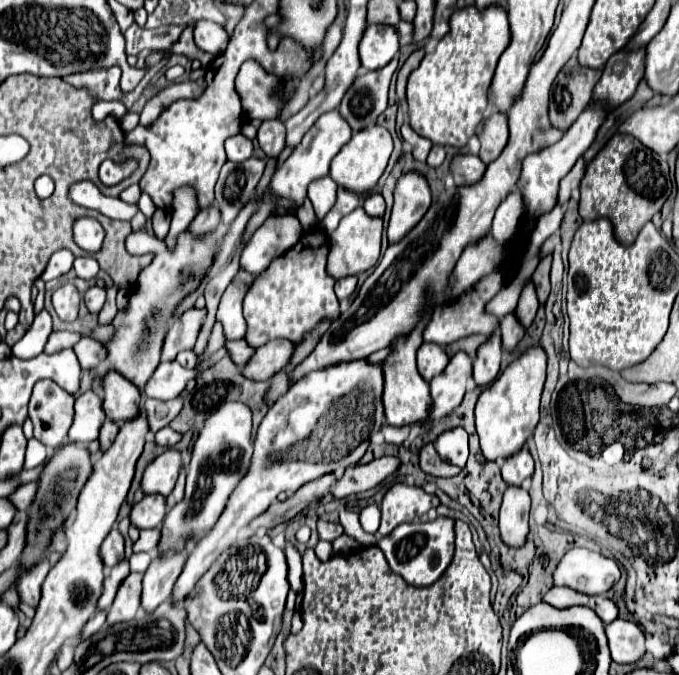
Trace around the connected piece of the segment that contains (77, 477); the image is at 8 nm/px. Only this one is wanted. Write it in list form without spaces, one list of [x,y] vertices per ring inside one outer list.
[[[63,445],[53,453],[49,463],[45,465],[45,471],[39,477],[41,483],[39,483],[37,497],[29,507],[31,519],[29,519],[29,531],[27,531],[27,545],[21,555],[21,563],[25,567],[31,567],[33,563],[37,563],[41,559],[41,553],[49,545],[49,539],[51,539],[55,527],[59,527],[69,517],[73,517],[77,495],[89,475],[91,475],[91,461],[89,461],[87,449],[81,449],[77,445]]]

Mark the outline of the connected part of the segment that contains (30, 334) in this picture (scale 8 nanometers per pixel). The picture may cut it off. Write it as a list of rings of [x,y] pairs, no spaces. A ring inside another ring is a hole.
[[[43,309],[35,315],[33,325],[23,335],[23,339],[13,345],[13,355],[21,357],[21,359],[29,359],[29,357],[43,353],[43,345],[45,345],[49,333],[51,333],[51,315],[47,309]]]

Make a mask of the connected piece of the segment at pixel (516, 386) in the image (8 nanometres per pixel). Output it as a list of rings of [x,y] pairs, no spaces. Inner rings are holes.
[[[531,345],[509,367],[487,385],[477,399],[477,433],[481,439],[481,451],[485,459],[501,463],[517,453],[529,435],[529,427],[539,421],[539,399],[545,383],[547,355],[541,345]]]

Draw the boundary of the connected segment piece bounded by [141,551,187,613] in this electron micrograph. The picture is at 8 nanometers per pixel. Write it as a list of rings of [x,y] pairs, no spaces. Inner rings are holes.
[[[187,551],[175,553],[171,557],[155,557],[149,569],[143,575],[143,593],[141,593],[141,611],[153,613],[157,605],[171,597],[173,585],[181,567],[187,559]]]

